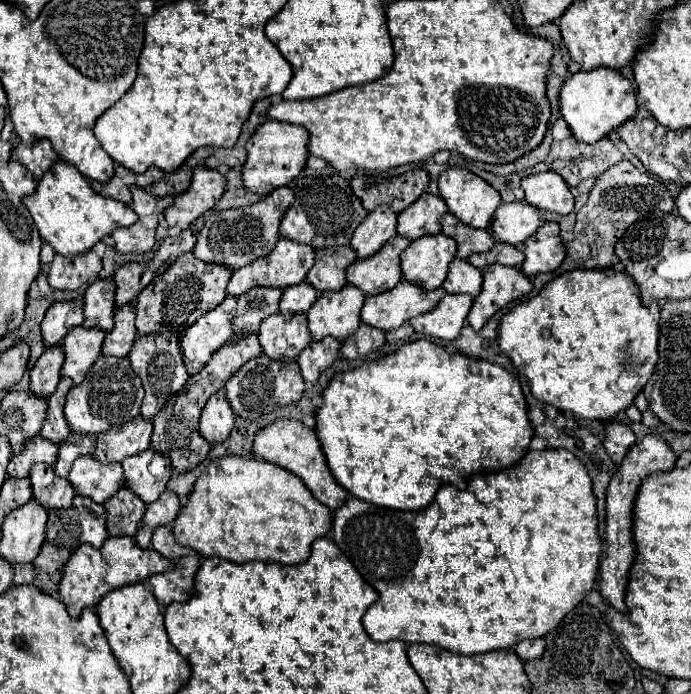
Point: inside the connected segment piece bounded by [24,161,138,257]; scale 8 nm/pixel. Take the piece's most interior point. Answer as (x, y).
(70, 215)

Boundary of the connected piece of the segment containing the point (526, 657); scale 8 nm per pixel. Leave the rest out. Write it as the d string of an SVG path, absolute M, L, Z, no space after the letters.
M526 639L526 641L520 641L516 647L514 647L514 653L522 659L522 661L530 661L530 659L538 659L544 655L544 649L546 649L546 641L544 639Z

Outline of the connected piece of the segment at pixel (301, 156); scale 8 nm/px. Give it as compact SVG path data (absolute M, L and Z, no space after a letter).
M268 121L256 129L252 139L246 143L248 159L244 163L242 179L248 191L264 197L278 187L288 185L292 179L300 175L308 161L308 139L310 133L300 125L290 125L282 121Z

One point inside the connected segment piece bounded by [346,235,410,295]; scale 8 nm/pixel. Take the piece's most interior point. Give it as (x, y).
(381, 272)

